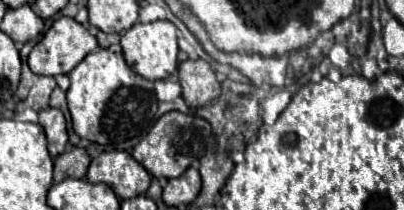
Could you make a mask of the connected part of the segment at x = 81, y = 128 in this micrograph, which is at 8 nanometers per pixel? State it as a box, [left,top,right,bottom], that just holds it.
[68,48,158,146]

